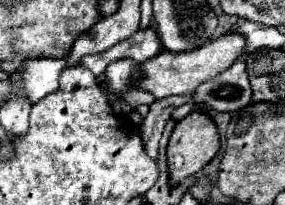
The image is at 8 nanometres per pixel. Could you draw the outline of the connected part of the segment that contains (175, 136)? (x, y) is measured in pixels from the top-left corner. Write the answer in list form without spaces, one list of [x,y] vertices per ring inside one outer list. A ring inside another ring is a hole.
[[[193,112],[183,120],[179,120],[167,142],[167,166],[171,186],[179,186],[185,178],[201,172],[201,168],[217,154],[217,150],[219,150],[219,134],[215,122],[209,116],[205,116],[203,112]]]

